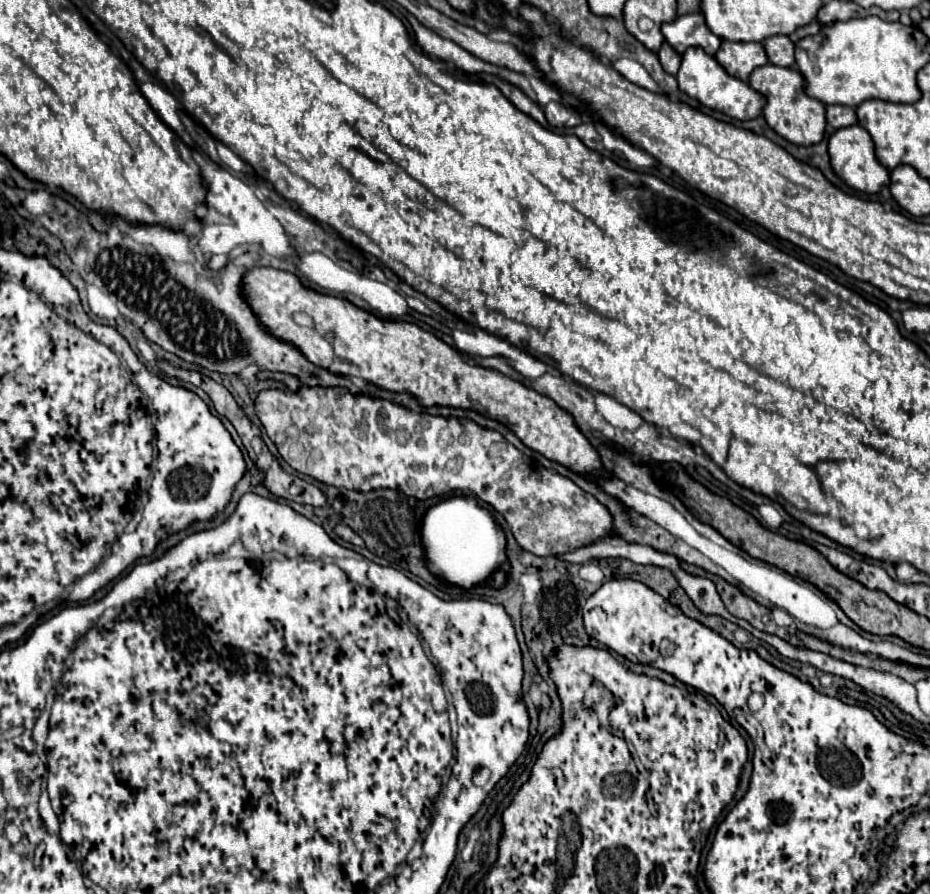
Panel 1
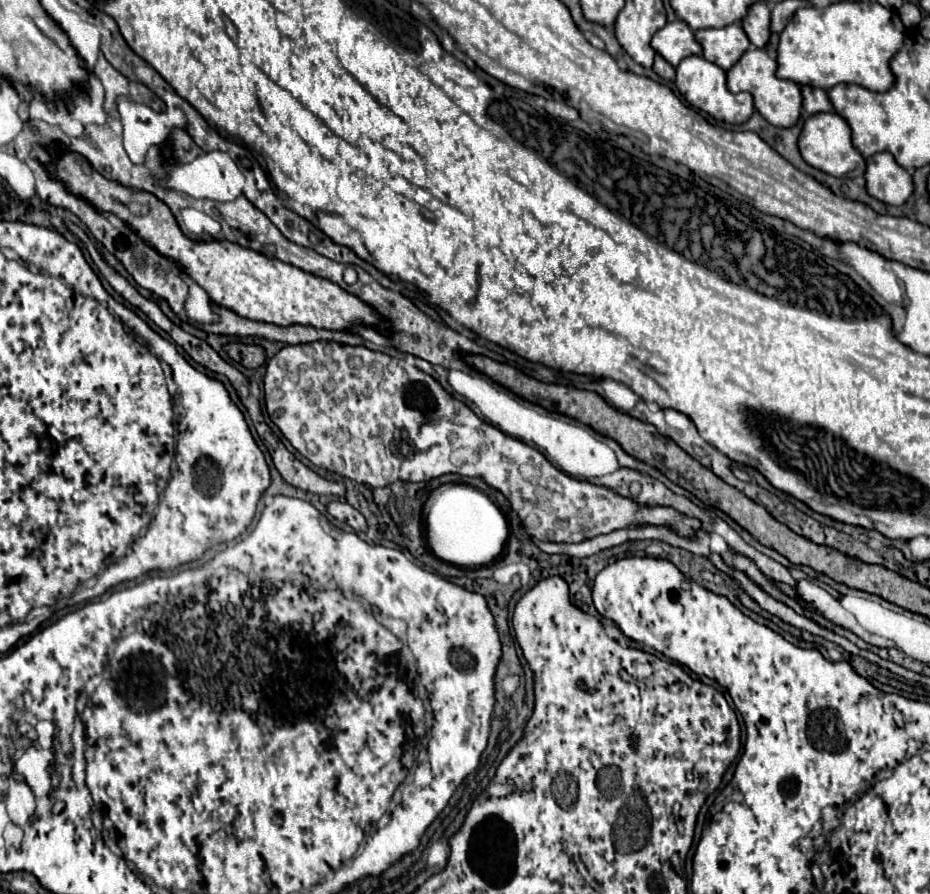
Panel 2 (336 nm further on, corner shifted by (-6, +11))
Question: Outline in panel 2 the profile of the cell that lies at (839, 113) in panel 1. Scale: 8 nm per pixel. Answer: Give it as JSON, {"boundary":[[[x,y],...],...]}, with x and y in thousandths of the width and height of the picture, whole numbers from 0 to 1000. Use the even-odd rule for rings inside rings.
{"boundary":[[[863,96],[861,103],[863,103],[863,123],[866,123],[866,128],[878,128],[878,125],[894,125],[896,123],[896,116],[894,116],[887,101]]]}

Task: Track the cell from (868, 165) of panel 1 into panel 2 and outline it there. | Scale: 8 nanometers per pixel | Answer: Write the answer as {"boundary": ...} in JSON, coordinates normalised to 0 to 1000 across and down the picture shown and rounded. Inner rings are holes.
{"boundary":[[[885,125],[885,128],[870,130],[863,139],[863,148],[859,154],[859,168],[863,177],[868,179],[868,183],[894,197],[900,197],[900,199],[906,199],[924,188],[930,188],[930,177],[924,172],[924,168],[915,159],[915,143],[900,125]]]}

